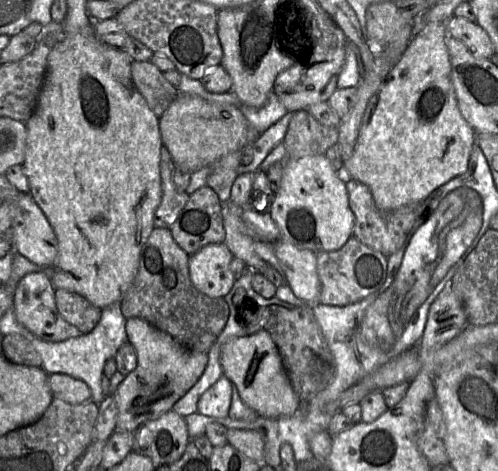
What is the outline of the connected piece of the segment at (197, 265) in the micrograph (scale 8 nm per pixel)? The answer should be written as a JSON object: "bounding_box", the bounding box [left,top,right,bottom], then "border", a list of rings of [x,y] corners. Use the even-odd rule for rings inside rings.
{"bounding_box":[189,243,236,298],"border":[[[224,243],[210,244],[189,258],[189,274],[194,287],[211,298],[224,298],[236,280],[230,269],[234,256]]]}

